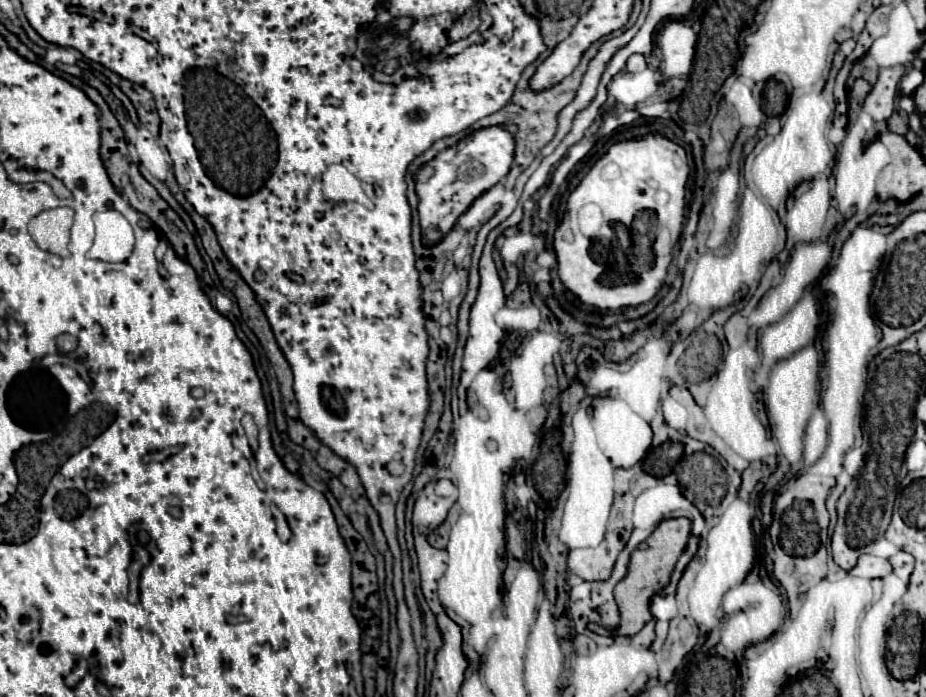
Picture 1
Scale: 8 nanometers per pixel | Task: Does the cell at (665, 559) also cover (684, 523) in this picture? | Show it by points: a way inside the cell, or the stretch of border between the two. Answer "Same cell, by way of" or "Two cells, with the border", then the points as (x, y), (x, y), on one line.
Same cell, by way of (679, 538)

